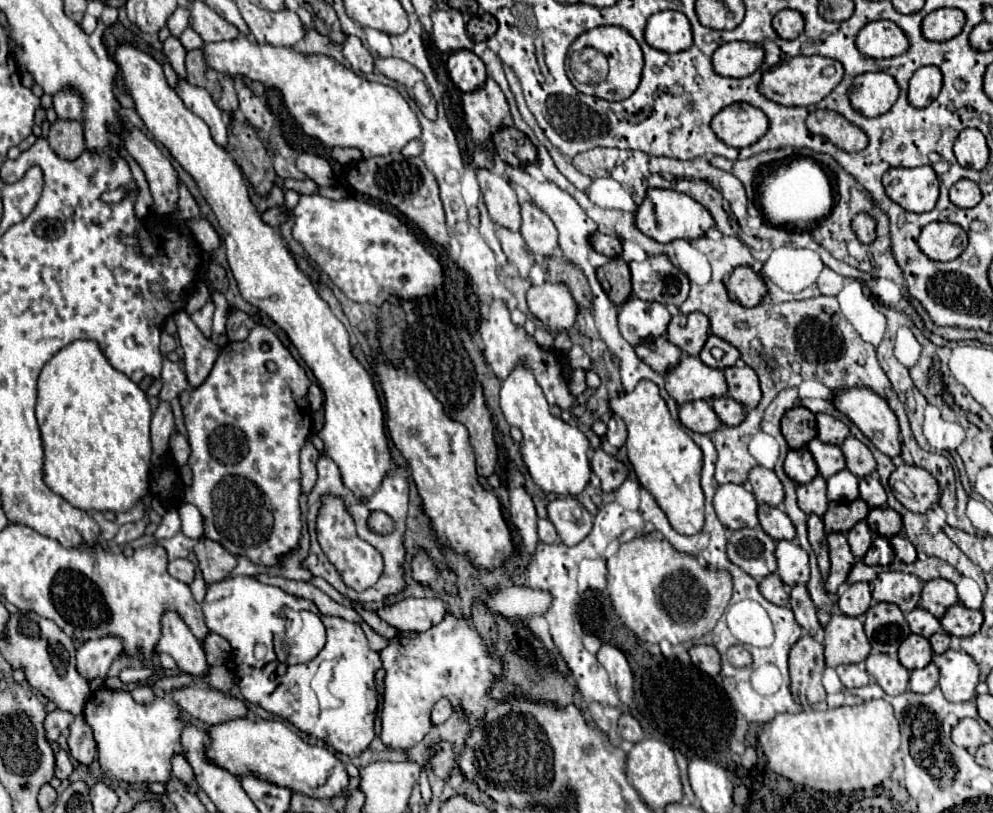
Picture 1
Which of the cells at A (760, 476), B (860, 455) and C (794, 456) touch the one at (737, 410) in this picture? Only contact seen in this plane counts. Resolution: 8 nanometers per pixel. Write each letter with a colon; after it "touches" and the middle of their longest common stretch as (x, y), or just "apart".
A: apart
B: apart
C: apart

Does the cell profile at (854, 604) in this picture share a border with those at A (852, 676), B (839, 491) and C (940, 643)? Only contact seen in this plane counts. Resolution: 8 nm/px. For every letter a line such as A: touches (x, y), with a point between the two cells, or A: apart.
A: apart
B: apart
C: apart

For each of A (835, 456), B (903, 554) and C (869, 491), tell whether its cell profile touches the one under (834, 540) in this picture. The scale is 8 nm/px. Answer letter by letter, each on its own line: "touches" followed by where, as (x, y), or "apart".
A: apart
B: apart
C: apart

